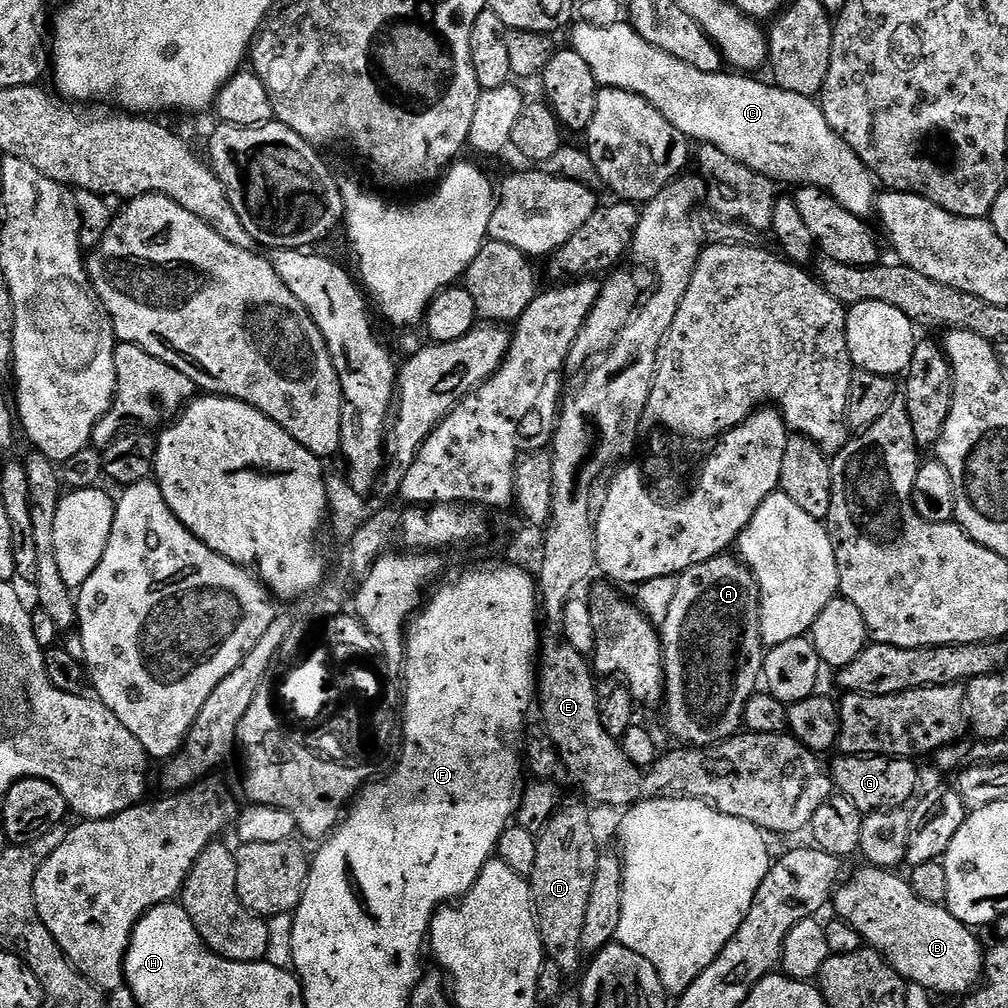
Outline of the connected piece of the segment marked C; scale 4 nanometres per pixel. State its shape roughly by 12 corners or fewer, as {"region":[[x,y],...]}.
{"region":[[580,22],[600,88],[689,141],[873,215],[872,173],[813,97]]}

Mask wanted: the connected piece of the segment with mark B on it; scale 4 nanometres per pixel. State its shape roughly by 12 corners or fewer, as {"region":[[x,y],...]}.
{"region":[[864,866],[835,915],[908,984],[957,998],[984,975],[977,933]]}

